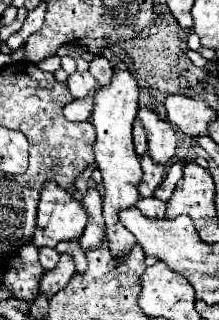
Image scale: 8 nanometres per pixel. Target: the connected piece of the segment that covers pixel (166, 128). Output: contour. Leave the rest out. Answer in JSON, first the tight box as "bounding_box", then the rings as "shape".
{"bounding_box":[138,107,176,165],"shape":[[[142,107],[138,111],[138,119],[142,121],[146,135],[148,135],[148,155],[158,165],[168,165],[176,151],[176,131],[170,123],[162,121],[154,111]]]}

